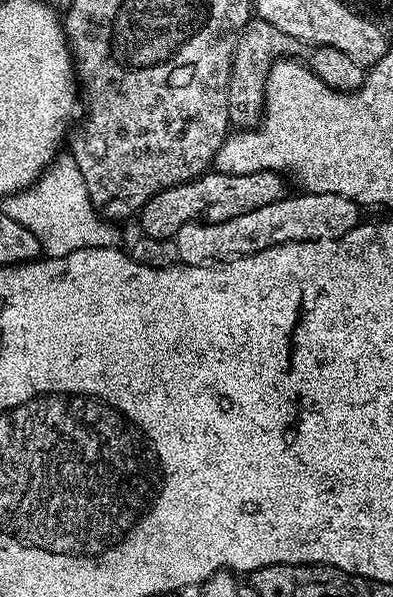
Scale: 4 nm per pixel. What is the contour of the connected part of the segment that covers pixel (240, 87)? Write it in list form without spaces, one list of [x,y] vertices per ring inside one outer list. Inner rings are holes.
[[[249,19],[244,29],[236,35],[236,46],[230,67],[228,80],[228,120],[237,130],[255,129],[264,116],[264,92],[268,82],[268,73],[276,61],[300,59],[305,55],[303,41],[295,41],[290,35],[278,31],[270,23],[259,19]]]

